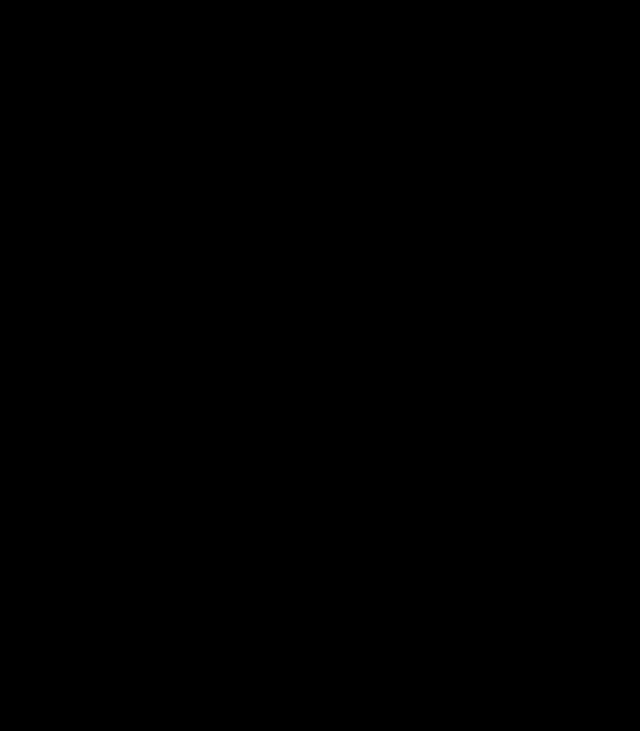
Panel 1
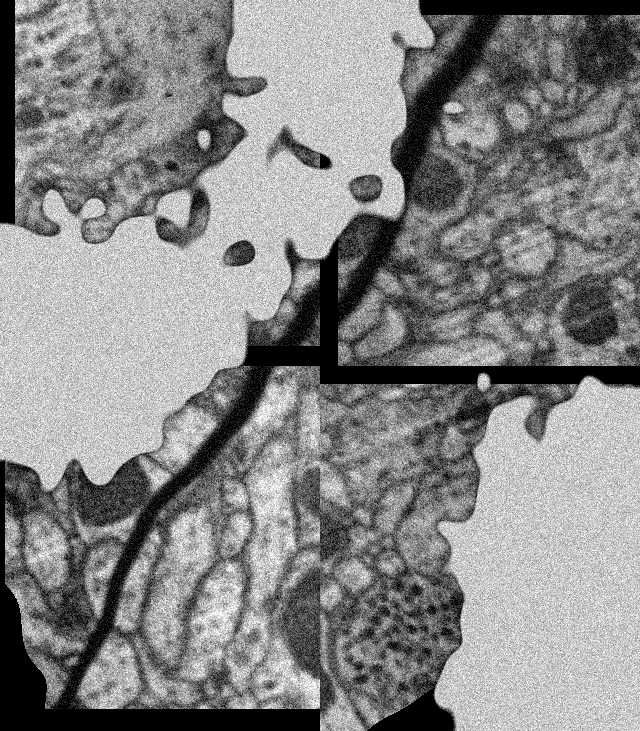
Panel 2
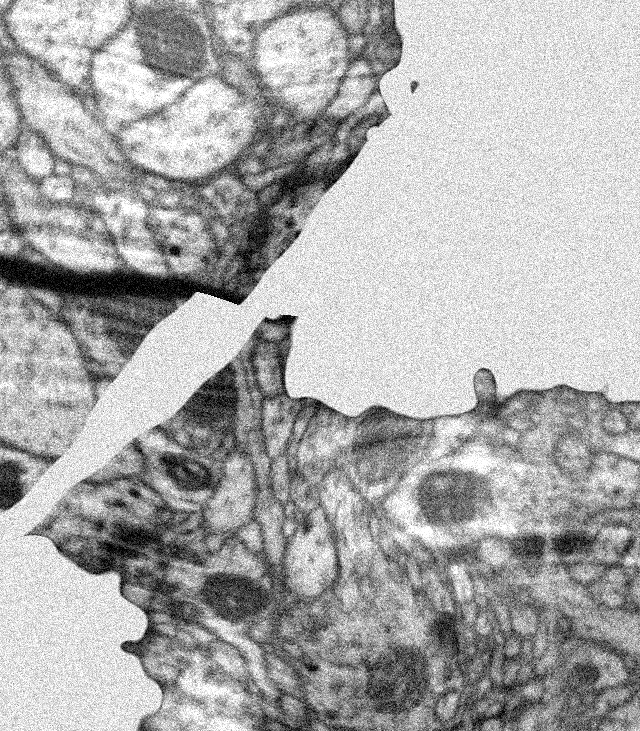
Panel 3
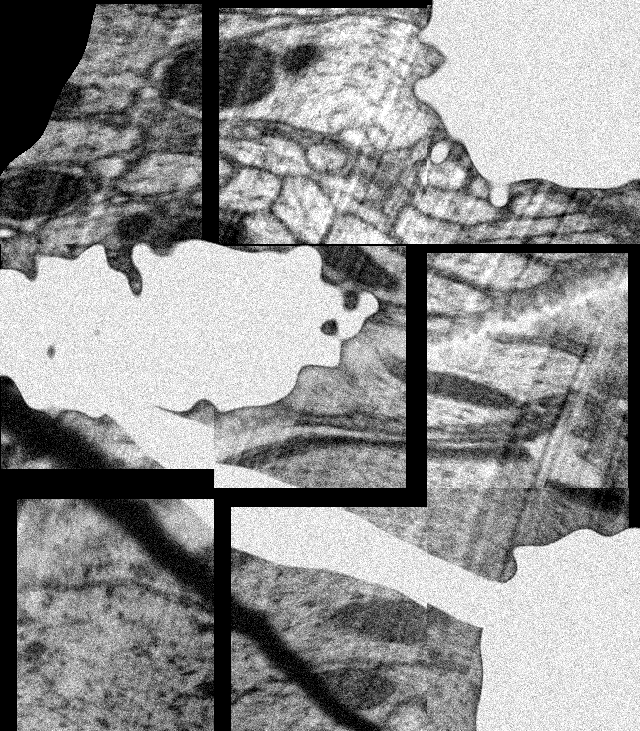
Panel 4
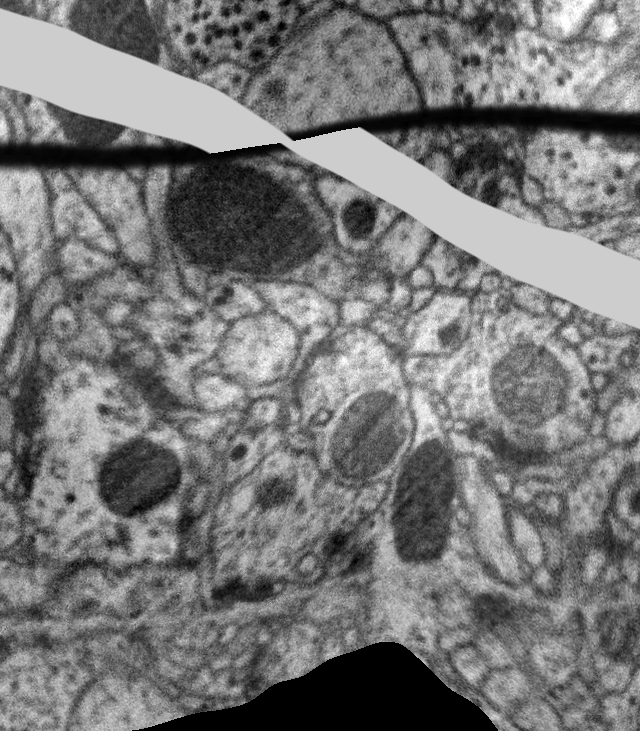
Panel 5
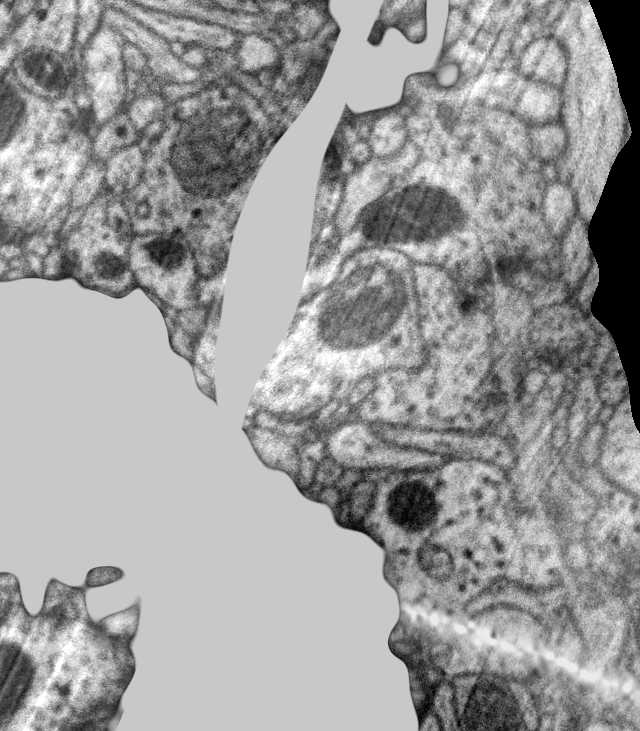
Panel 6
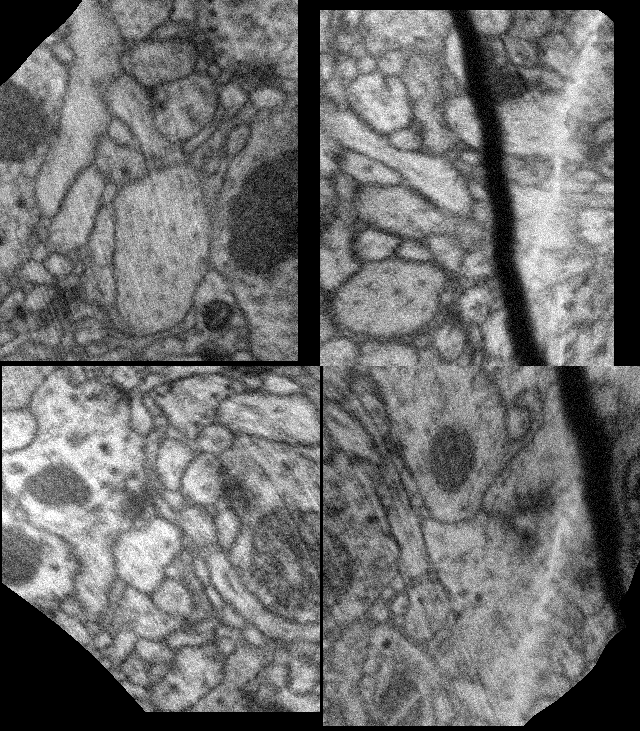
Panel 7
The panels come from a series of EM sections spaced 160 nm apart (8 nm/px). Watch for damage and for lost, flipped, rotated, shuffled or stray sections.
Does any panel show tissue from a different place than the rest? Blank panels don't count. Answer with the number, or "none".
4

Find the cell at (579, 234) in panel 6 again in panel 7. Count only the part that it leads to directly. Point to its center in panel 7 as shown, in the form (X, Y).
(594, 630)

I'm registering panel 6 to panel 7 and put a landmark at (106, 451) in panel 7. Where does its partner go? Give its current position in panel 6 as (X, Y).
(31, 167)

